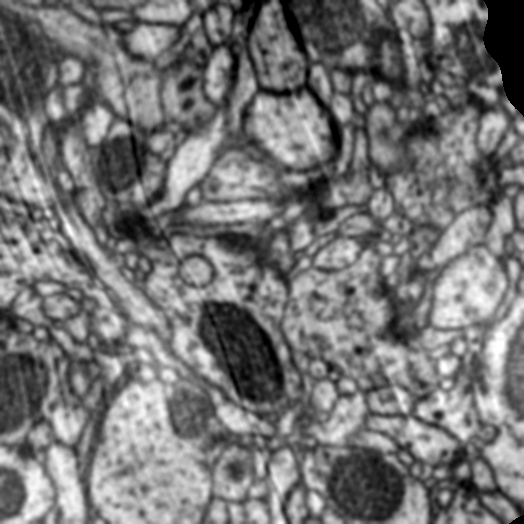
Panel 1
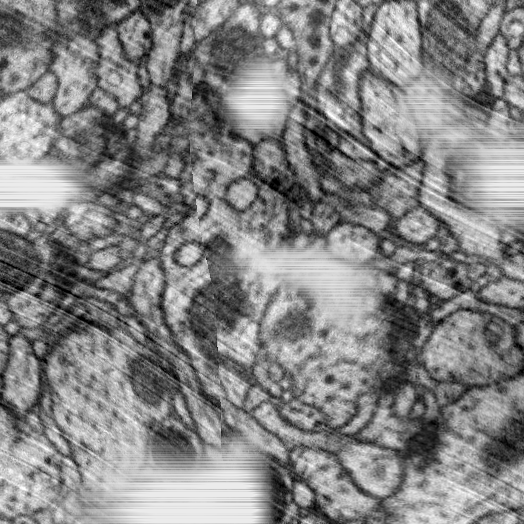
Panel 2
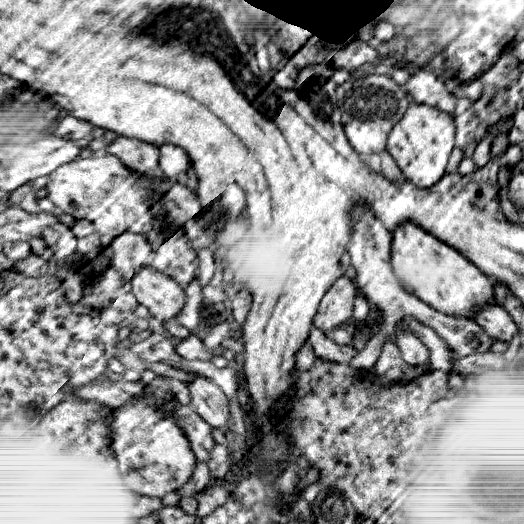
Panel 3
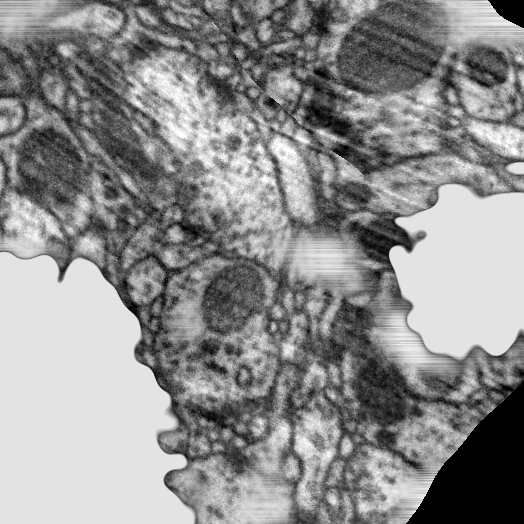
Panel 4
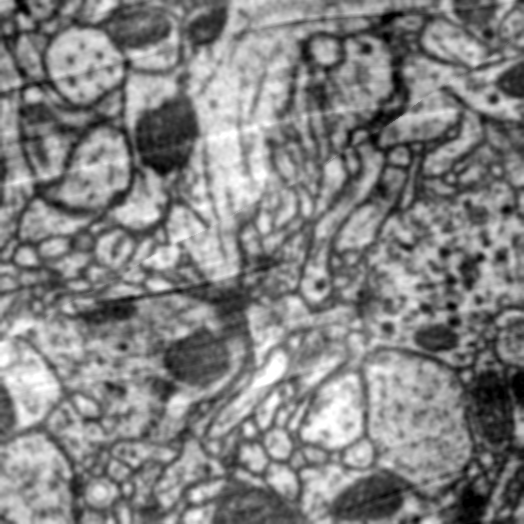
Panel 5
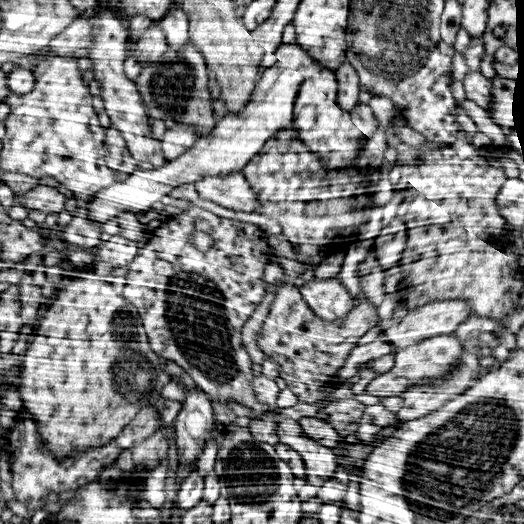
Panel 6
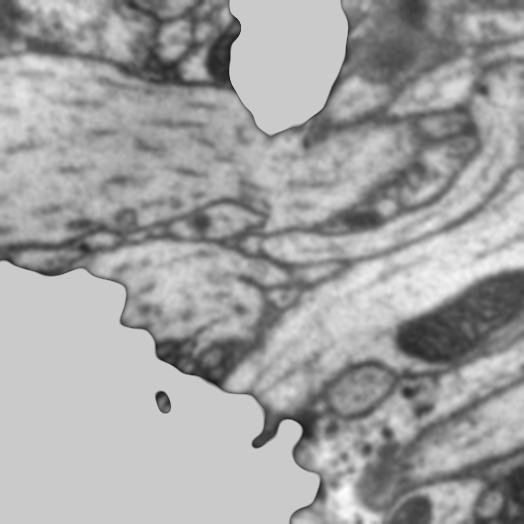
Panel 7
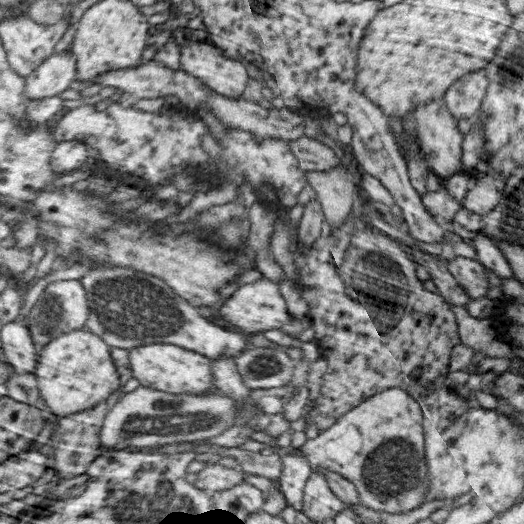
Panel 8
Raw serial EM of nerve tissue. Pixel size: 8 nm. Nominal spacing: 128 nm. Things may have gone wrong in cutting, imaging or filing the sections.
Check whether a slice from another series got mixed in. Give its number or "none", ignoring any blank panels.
7

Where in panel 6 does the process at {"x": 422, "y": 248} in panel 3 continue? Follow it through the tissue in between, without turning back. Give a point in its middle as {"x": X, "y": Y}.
{"x": 337, "y": 127}

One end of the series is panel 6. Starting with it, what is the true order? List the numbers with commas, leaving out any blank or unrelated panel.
6, 1, 2, 4, 8, 5, 3

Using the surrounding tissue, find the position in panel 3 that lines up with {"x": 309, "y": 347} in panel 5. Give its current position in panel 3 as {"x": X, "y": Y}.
{"x": 180, "y": 400}

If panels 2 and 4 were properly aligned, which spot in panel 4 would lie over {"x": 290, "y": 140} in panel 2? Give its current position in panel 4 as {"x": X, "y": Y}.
{"x": 125, "y": 165}

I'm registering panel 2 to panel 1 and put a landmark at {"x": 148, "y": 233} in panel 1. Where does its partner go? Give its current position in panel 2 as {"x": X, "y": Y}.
{"x": 217, "y": 135}

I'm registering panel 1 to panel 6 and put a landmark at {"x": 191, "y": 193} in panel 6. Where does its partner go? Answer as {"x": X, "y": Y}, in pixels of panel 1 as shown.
{"x": 154, "y": 236}

